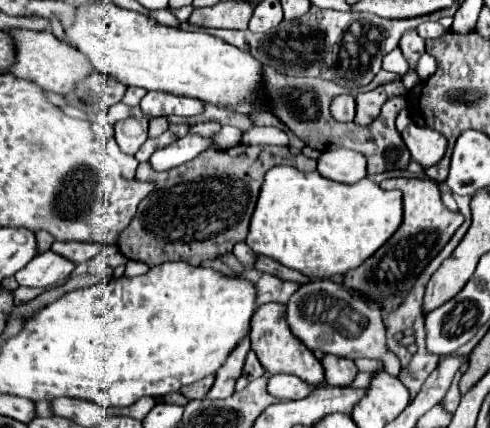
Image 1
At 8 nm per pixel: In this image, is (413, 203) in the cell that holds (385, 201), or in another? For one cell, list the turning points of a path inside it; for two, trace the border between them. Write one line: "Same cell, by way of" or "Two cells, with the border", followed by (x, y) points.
Two cells, with the border (374, 255), (379, 251), (379, 248), (382, 248), (393, 237), (393, 234), (404, 222), (402, 192), (397, 189), (387, 190), (381, 188), (380, 183)

